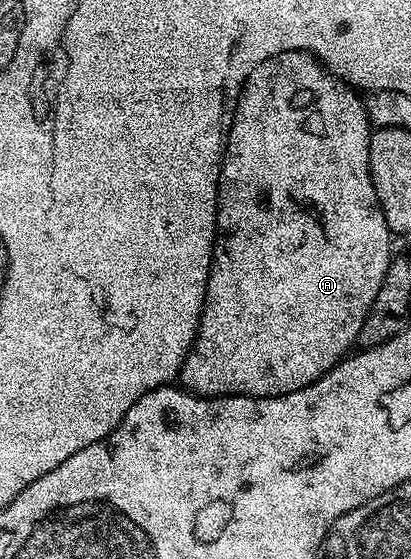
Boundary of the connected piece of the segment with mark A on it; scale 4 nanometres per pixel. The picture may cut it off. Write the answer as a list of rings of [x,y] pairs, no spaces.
[[[281,52],[260,62],[260,66],[252,70],[238,97],[234,122],[226,134],[222,169],[218,175],[218,231],[214,241],[214,257],[206,283],[198,334],[180,373],[181,383],[189,391],[199,396],[283,396],[319,380],[355,347],[360,326],[364,326],[364,318],[372,302],[376,302],[376,294],[380,294],[384,274],[388,274],[392,259],[392,233],[384,218],[384,210],[380,210],[376,190],[372,188],[368,162],[371,131],[363,97],[346,81],[333,76],[330,69],[315,60],[309,52]]]

